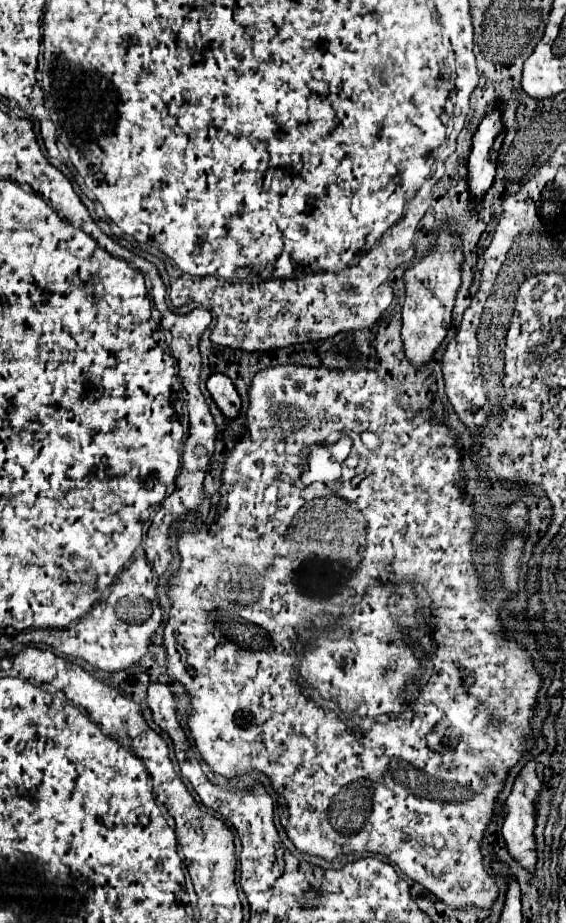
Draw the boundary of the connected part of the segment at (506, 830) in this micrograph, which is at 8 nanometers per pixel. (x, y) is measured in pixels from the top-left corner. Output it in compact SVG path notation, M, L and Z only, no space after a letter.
M543 751L537 755L535 761L525 763L525 767L519 771L511 795L507 797L503 811L505 811L505 823L503 823L503 837L507 841L507 847L511 851L511 855L527 869L533 871L535 863L537 863L537 855L535 855L535 839L533 839L533 827L535 827L535 817L533 817L533 801L543 785L543 771L545 765L549 761L549 751Z

